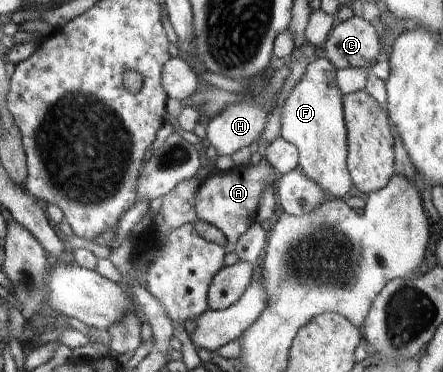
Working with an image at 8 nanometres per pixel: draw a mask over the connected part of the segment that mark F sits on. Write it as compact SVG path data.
M321 53L308 62L304 77L292 87L280 113L280 137L298 149L302 173L318 183L328 198L344 197L350 187L346 167L346 127L344 127L343 95L336 87L336 66Z

